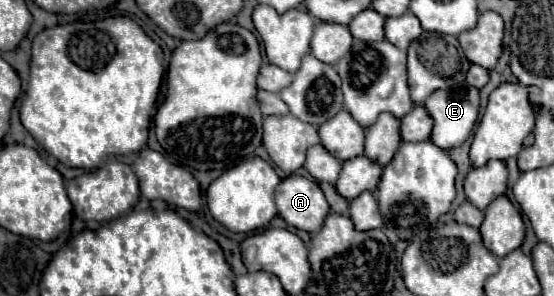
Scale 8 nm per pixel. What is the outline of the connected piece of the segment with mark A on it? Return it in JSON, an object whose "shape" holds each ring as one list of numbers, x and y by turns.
{"shape":[[290,175,280,181,274,193,278,215,292,227,318,233,328,215,328,201,316,181]]}

